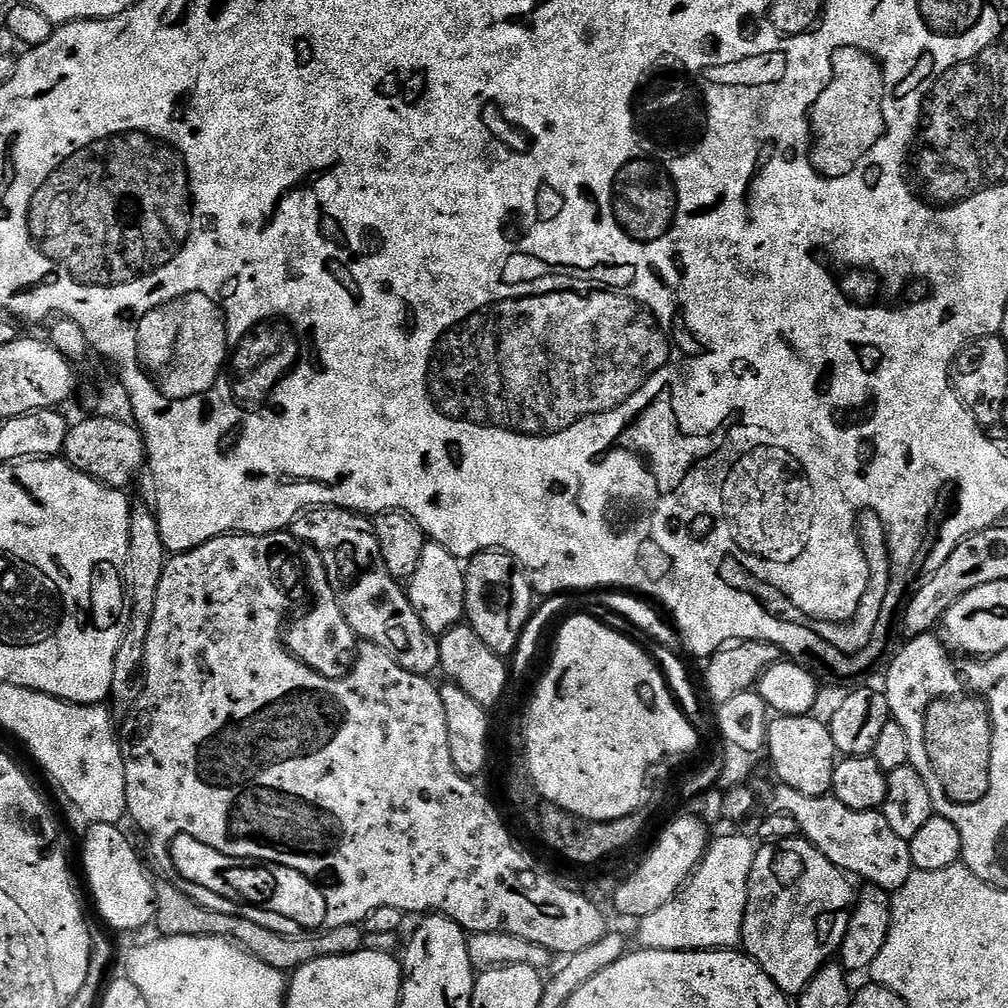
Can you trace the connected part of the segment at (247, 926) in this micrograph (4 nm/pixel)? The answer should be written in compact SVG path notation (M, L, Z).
M168 880L156 884L154 928L157 928L160 936L221 936L239 944L247 952L253 952L259 960L266 962L266 966L274 966L285 974L291 974L297 968L323 956L349 956L361 951L366 944L366 933L360 924L338 926L329 932L287 936L274 930L266 930L266 926L258 926L258 922L250 922L250 918L238 918L234 914L222 914L209 908L207 903L201 902L195 895L187 896L183 892L185 889L179 883L176 884L171 884Z

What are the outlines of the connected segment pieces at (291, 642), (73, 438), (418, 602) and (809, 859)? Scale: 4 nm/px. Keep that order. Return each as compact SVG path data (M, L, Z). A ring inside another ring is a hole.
M312 545L303 547L303 564L305 566L305 585L312 592L312 608L300 617L292 626L289 625L285 635L288 651L304 664L331 680L340 680L352 672L356 665L360 640L353 627L350 626L345 612L337 602L336 591L329 581L329 571L322 559L322 554Z
M92 414L89 420L80 420L71 425L68 429L68 434L66 438L66 446L64 447L64 451L62 453L63 459L67 460L69 464L73 464L75 468L78 469L82 474L86 474L90 478L94 478L95 480L99 480L102 484L107 484L109 488L119 488L121 490L128 490L128 487L132 484L132 479L135 478L136 475L139 474L140 471L145 471L146 468L146 447L144 444L144 436L140 432L139 428L136 427L135 423L129 422L128 424L124 420L115 420L112 416L96 416L100 414Z
M425 543L422 558L418 562L418 570L414 570L414 578L407 581L406 591L418 618L422 618L422 626L430 630L437 638L445 636L451 628L457 627L465 619L464 603L466 602L465 565L461 557L450 554L446 546Z
M806 839L774 840L757 847L754 866L750 870L746 918L740 938L743 951L772 979L774 986L784 991L785 996L799 997L804 987L829 963L831 956L828 955L839 953L844 945L854 907L851 882L842 869L834 866L830 858L826 858Z

